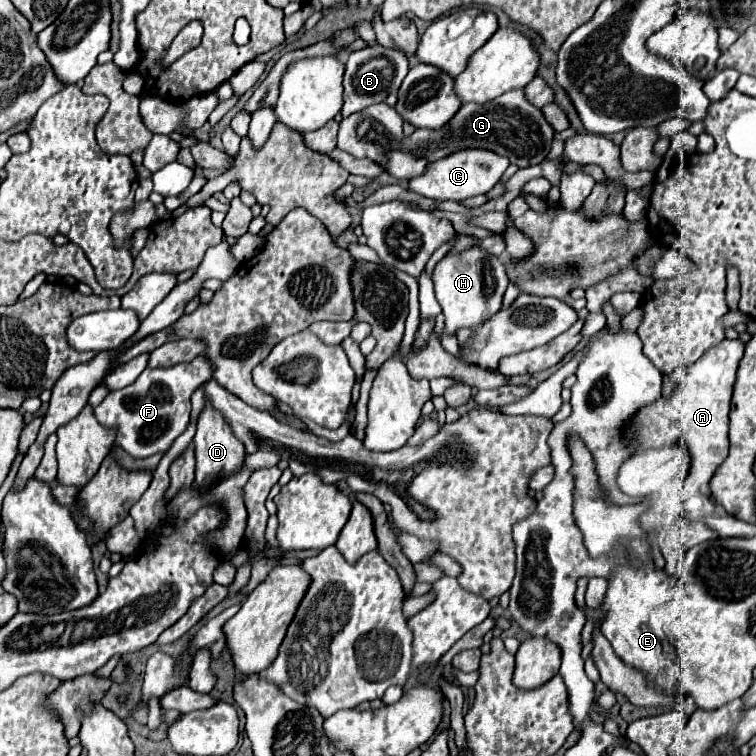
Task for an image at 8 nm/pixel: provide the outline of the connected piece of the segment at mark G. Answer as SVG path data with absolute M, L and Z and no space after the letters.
M521 89L509 91L495 101L489 101L487 105L463 105L455 117L437 131L417 129L405 139L401 123L401 117L387 103L371 105L369 109L353 113L341 121L337 147L351 153L353 157L369 157L381 165L387 165L387 171L397 179L411 179L423 173L427 163L445 157L447 153L455 153L455 149L467 147L491 149L509 157L509 161L517 167L537 165L545 159L553 141L551 125L547 125L541 109L525 101Z

